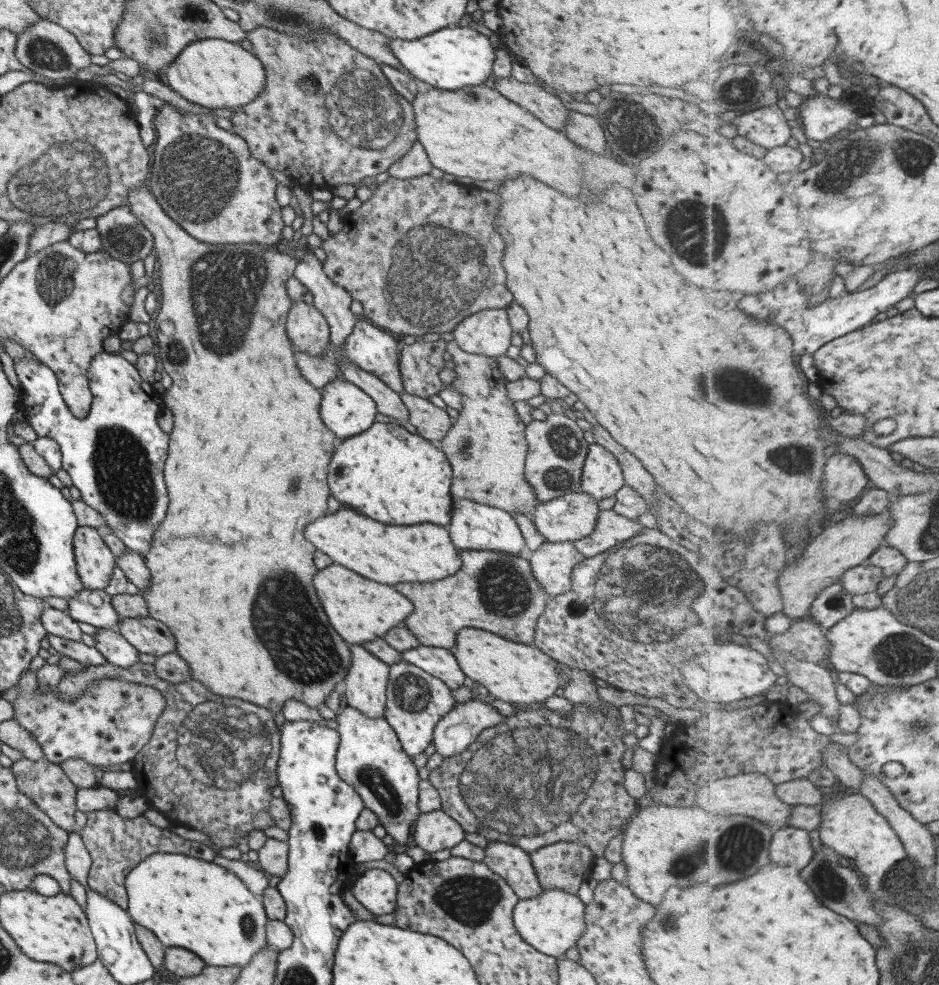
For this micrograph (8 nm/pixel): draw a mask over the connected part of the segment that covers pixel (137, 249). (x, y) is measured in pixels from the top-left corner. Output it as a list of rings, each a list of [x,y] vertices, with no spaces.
[[[125,205],[96,216],[95,229],[101,238],[101,246],[105,246],[105,238],[109,238],[119,252],[115,258],[125,264],[143,260],[152,253],[151,234]]]

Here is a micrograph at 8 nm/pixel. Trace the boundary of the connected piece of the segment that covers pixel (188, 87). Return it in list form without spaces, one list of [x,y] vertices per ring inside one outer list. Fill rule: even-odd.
[[[207,38],[196,40],[188,44],[172,63],[165,66],[165,80],[167,86],[176,94],[189,102],[199,104],[207,109],[239,108],[241,105],[249,104],[265,85],[265,70],[256,56],[243,49],[239,43],[221,40],[221,38]]]

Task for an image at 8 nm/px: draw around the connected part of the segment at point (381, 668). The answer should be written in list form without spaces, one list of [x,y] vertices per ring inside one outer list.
[[[348,644],[351,665],[340,683],[345,704],[369,718],[384,716],[388,668],[360,645]]]

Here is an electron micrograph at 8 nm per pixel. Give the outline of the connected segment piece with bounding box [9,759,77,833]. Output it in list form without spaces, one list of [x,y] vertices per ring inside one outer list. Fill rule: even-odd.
[[[17,759],[11,763],[10,770],[15,776],[16,786],[19,792],[22,792],[31,799],[41,812],[49,817],[49,820],[67,831],[68,833],[76,830],[73,812],[76,810],[76,786],[71,784],[71,781],[65,776],[59,765],[49,761],[39,760],[32,761],[29,759]]]

